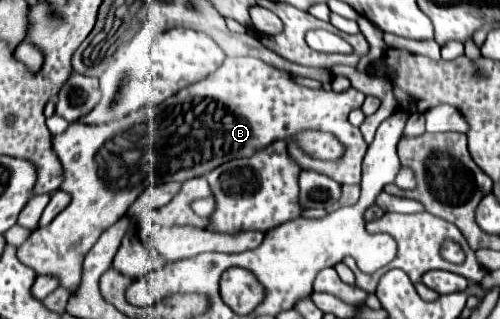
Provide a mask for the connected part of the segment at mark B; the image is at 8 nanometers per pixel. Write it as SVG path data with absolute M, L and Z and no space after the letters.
M246 56L226 58L216 72L186 86L158 106L146 106L112 124L104 124L102 128L108 130L108 134L102 146L114 144L114 150L100 152L100 124L70 124L64 134L52 140L64 166L64 182L60 188L72 194L72 202L48 226L32 230L30 238L16 252L18 260L38 276L58 278L60 286L74 294L82 282L82 262L88 250L106 228L128 212L132 202L148 186L204 176L224 162L254 156L268 144L290 138L302 128L330 130L346 148L340 162L316 162L304 158L296 146L290 146L288 154L302 170L320 172L338 184L360 184L366 142L360 128L348 122L348 114L352 108L362 106L362 102L364 94L356 88L348 88L340 94L310 90L296 84L286 70Z

